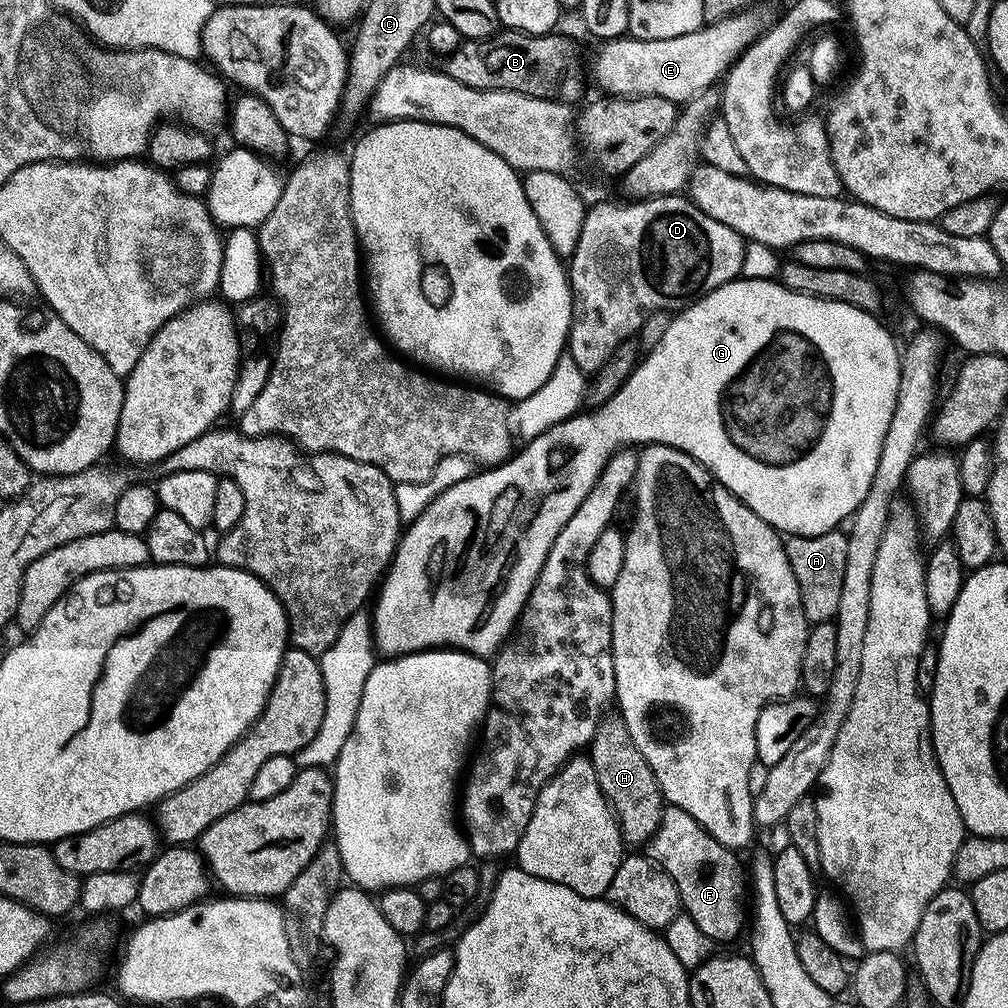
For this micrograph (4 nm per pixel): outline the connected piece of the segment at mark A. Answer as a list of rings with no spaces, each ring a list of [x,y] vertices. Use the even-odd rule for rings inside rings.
[[[833,530],[817,536],[788,536],[784,540],[784,549],[790,570],[794,570],[794,578],[798,582],[802,610],[809,625],[835,621],[838,602],[842,599],[842,582],[846,578],[847,535]]]

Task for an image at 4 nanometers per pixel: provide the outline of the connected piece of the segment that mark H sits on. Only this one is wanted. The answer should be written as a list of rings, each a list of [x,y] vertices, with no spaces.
[[[608,714],[601,720],[590,745],[590,759],[598,786],[616,817],[625,845],[647,845],[654,830],[658,830],[666,801],[654,778],[654,770],[650,770],[638,746],[634,746],[634,738],[630,738],[630,730],[626,730],[626,722],[619,714]]]

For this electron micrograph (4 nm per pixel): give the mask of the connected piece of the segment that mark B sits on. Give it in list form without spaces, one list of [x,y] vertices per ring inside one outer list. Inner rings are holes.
[[[500,30],[484,40],[461,39],[453,52],[447,53],[448,60],[442,71],[464,86],[480,91],[517,91],[518,94],[551,97],[558,101],[575,102],[584,92],[584,80],[580,77],[580,64],[576,61],[576,48],[561,34],[531,36],[525,32]]]

